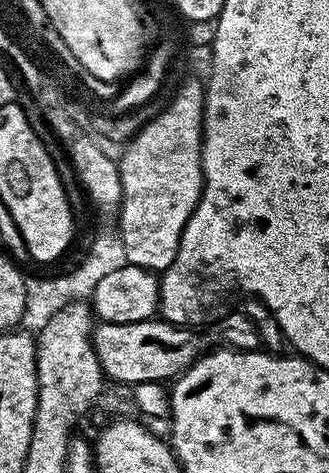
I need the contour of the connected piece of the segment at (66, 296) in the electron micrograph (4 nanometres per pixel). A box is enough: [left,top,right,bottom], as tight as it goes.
[21,235,127,333]

